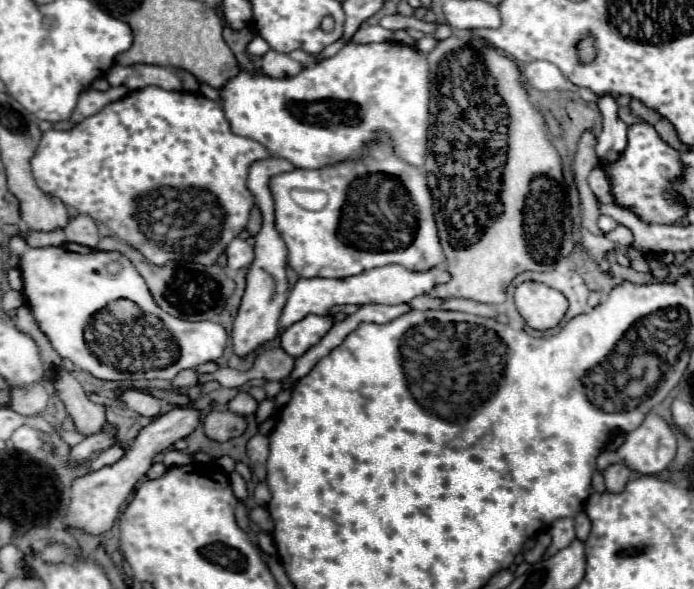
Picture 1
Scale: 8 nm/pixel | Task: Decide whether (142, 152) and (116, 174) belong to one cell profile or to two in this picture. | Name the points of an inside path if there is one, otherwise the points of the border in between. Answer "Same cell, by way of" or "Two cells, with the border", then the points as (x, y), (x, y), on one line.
Same cell, by way of (128, 170), (125, 180), (116, 175)

